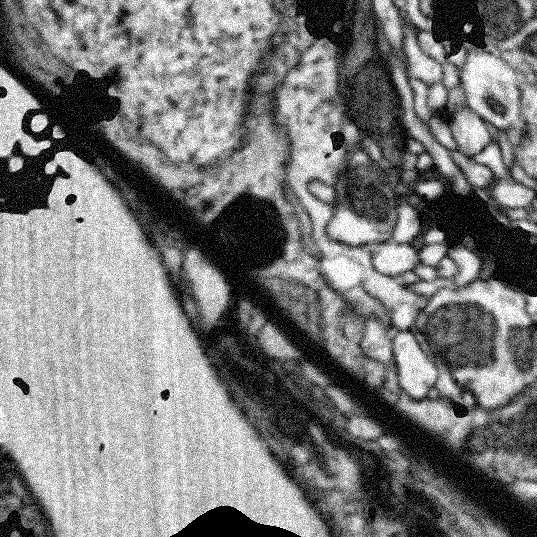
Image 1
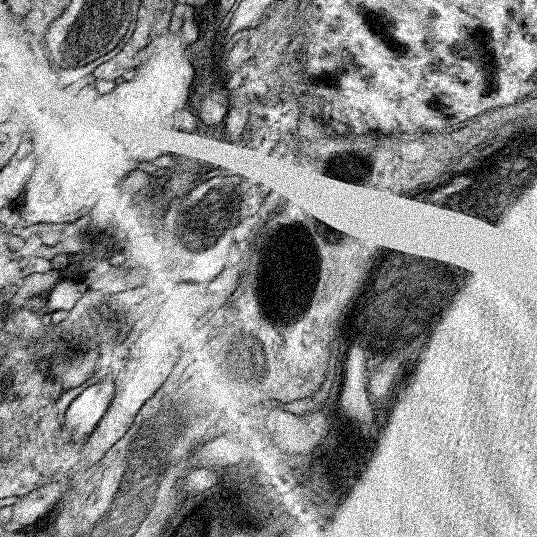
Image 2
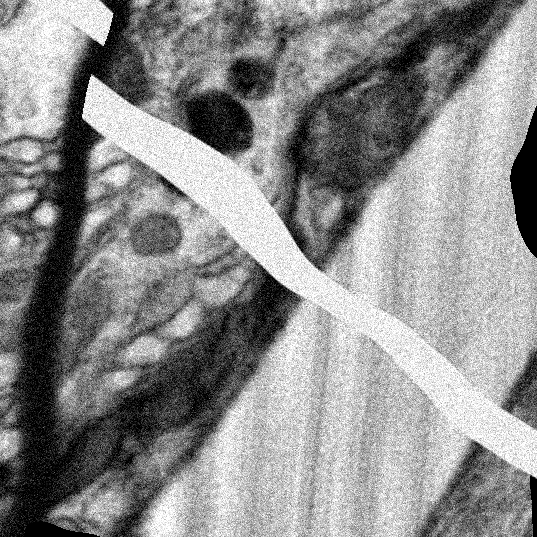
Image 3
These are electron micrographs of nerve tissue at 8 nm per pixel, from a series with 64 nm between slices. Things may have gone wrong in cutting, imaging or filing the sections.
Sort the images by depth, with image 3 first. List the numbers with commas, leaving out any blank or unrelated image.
3, 2, 1

